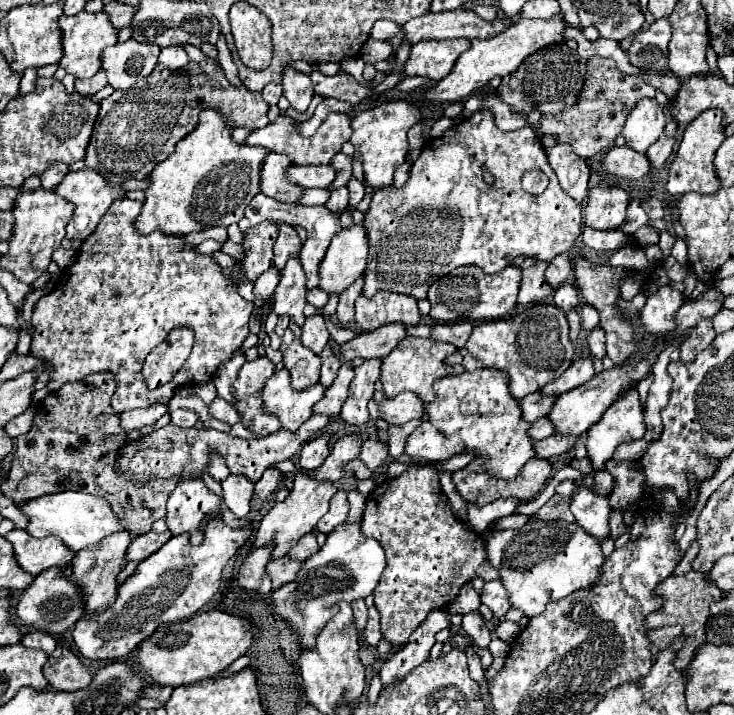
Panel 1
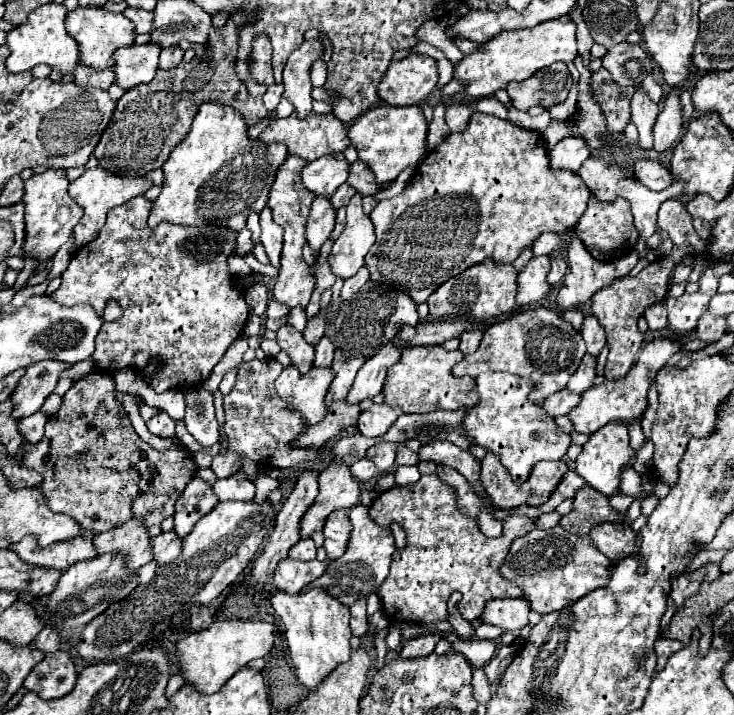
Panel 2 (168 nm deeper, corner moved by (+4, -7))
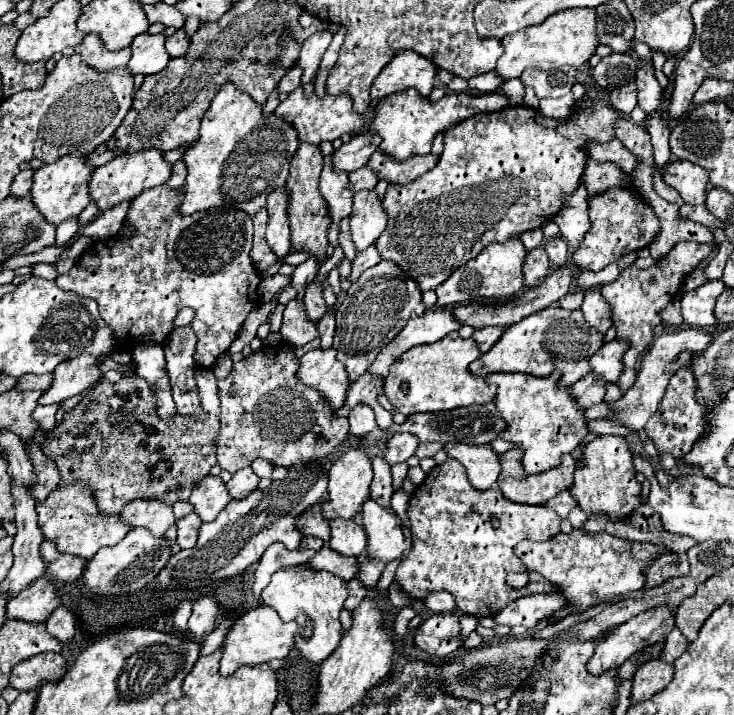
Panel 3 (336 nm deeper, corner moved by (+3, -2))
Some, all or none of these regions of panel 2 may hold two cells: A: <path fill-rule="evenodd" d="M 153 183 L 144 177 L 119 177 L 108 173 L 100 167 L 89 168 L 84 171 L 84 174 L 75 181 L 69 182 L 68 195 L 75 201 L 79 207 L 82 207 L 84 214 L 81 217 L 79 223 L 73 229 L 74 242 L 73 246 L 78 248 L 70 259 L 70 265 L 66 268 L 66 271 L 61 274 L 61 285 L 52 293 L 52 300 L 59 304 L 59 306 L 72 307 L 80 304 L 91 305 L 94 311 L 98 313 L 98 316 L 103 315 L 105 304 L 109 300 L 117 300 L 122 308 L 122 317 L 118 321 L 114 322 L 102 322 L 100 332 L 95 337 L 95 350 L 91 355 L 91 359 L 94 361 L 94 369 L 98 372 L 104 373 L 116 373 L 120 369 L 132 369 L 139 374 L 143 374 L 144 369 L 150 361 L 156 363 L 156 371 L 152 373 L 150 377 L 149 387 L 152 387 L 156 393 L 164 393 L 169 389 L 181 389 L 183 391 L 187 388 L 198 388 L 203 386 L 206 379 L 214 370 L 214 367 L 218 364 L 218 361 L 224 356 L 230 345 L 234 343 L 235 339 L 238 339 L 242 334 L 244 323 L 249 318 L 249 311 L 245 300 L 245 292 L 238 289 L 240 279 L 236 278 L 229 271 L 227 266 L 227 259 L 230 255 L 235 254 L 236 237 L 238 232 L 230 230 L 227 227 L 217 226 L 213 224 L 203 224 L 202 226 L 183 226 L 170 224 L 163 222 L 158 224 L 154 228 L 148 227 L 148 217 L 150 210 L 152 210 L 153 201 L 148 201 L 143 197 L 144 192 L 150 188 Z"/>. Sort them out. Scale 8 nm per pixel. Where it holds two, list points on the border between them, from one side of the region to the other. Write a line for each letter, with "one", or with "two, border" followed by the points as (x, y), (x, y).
A: two, border (142, 196), (134, 196), (114, 206), (106, 214), (97, 234), (78, 248)

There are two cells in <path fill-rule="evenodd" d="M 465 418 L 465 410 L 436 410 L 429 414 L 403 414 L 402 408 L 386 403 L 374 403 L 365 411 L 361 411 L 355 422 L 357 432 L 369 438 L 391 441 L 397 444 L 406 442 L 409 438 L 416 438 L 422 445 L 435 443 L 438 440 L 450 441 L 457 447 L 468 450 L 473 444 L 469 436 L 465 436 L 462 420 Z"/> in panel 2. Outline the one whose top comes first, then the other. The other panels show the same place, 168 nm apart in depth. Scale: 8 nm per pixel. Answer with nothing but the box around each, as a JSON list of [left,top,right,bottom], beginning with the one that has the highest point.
[[355,403,403,439],[380,409,473,450]]

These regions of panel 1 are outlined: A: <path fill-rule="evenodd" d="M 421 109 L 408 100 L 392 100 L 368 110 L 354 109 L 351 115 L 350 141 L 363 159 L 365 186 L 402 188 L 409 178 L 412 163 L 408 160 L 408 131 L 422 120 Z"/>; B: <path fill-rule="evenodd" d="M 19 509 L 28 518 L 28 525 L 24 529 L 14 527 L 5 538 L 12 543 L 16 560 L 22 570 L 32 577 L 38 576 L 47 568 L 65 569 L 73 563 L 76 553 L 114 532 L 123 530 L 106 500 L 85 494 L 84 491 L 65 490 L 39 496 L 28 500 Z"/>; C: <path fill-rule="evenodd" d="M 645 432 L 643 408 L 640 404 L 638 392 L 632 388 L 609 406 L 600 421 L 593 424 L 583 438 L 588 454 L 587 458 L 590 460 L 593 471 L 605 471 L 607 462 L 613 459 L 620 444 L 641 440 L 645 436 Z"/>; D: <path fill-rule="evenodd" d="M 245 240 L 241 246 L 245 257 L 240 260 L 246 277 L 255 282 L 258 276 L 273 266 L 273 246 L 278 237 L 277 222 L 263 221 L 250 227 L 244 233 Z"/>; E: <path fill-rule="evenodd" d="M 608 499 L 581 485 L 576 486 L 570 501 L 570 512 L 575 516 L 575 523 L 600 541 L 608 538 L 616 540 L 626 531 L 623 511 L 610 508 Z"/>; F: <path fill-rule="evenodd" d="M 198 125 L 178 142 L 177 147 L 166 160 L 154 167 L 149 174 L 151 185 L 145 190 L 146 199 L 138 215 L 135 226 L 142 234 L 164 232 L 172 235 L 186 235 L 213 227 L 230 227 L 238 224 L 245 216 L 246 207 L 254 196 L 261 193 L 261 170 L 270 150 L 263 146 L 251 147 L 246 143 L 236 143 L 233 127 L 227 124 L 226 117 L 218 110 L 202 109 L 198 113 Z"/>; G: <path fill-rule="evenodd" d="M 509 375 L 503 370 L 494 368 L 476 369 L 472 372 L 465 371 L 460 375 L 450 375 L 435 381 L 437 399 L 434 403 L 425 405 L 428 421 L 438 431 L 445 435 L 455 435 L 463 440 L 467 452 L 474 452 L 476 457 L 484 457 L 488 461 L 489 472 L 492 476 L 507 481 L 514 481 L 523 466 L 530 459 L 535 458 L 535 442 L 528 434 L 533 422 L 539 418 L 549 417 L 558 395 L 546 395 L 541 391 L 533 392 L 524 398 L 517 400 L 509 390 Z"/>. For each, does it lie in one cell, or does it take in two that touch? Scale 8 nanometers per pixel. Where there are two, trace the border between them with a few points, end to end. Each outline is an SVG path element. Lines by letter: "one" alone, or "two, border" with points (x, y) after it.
A: two, border (407, 161), (394, 171), (390, 186)
B: two, border (22, 529), (38, 538), (55, 535), (75, 553)
C: one
D: one
E: two, border (612, 509), (607, 518), (607, 525), (609, 527), (608, 537)
F: one
G: two, border (519, 400), (518, 405), (521, 409), (522, 417), (531, 424)

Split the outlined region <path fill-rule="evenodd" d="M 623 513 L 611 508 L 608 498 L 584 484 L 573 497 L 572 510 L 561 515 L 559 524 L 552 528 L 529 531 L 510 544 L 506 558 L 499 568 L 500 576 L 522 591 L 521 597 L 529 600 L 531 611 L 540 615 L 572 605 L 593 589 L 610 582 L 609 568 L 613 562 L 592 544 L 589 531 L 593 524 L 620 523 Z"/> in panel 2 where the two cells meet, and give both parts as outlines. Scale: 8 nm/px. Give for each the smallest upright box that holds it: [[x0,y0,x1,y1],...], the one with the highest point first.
[[559,484,623,535],[499,524,612,615]]

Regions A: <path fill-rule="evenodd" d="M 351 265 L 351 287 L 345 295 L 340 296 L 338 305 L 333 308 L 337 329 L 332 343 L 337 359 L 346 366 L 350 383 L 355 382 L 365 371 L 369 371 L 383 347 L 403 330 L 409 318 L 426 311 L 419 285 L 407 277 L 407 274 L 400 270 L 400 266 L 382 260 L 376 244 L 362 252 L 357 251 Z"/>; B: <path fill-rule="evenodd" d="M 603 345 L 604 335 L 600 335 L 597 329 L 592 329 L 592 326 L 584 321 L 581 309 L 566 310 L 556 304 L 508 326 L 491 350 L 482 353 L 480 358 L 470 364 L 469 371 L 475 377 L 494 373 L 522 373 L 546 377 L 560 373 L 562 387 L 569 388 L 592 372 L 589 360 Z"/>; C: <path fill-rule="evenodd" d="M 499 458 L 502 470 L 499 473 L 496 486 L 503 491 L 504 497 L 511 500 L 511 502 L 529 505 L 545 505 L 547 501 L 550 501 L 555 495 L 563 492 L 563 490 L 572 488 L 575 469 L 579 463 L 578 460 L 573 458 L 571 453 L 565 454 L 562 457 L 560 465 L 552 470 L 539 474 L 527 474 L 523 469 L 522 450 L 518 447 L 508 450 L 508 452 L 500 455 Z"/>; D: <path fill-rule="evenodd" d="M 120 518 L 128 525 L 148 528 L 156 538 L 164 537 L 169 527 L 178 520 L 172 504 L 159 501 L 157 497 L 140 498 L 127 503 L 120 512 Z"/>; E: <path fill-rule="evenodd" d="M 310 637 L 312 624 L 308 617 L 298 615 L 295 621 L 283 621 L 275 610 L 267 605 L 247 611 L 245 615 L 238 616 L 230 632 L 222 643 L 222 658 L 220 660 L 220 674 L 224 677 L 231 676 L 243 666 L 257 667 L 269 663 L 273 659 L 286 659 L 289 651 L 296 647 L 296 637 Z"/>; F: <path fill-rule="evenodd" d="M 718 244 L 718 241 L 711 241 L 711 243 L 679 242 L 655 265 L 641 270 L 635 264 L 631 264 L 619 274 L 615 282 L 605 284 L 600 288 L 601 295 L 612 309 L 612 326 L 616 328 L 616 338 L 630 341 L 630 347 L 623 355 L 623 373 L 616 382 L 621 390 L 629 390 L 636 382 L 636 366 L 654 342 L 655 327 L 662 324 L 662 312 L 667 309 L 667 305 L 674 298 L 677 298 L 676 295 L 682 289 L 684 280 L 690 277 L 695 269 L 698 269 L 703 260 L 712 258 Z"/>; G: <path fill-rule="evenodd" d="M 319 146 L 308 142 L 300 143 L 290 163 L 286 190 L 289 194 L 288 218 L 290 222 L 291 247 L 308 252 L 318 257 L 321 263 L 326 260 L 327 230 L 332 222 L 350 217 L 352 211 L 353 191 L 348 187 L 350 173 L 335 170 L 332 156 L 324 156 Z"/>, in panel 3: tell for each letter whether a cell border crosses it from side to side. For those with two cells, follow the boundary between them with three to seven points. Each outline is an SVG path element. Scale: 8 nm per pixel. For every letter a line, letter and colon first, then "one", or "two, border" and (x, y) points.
A: two, border (382, 261), (368, 267), (352, 282)
B: one
C: one
D: one
E: one
F: one
G: two, border (324, 156), (318, 188), (327, 206), (327, 216), (332, 221)

